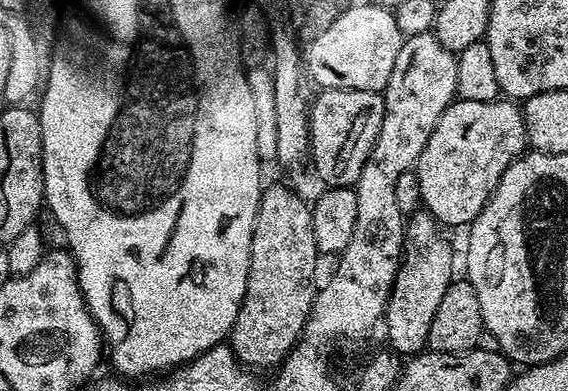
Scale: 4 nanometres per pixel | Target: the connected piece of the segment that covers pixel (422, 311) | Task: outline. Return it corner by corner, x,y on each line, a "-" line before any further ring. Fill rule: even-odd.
424,208
409,215
402,264
384,315
389,349
399,356
413,356
427,349
426,341
440,300
444,300
444,292
448,292
451,282
455,281
454,250
442,233
443,227

